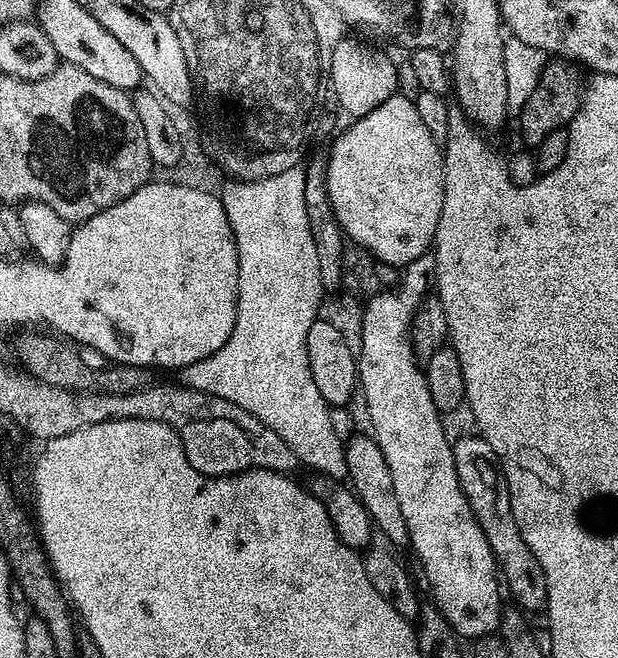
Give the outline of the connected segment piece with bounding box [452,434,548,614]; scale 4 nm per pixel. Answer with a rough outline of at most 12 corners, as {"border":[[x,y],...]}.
{"border":[[490,442],[452,446],[462,494],[513,605],[548,607],[546,574],[514,522]]}

